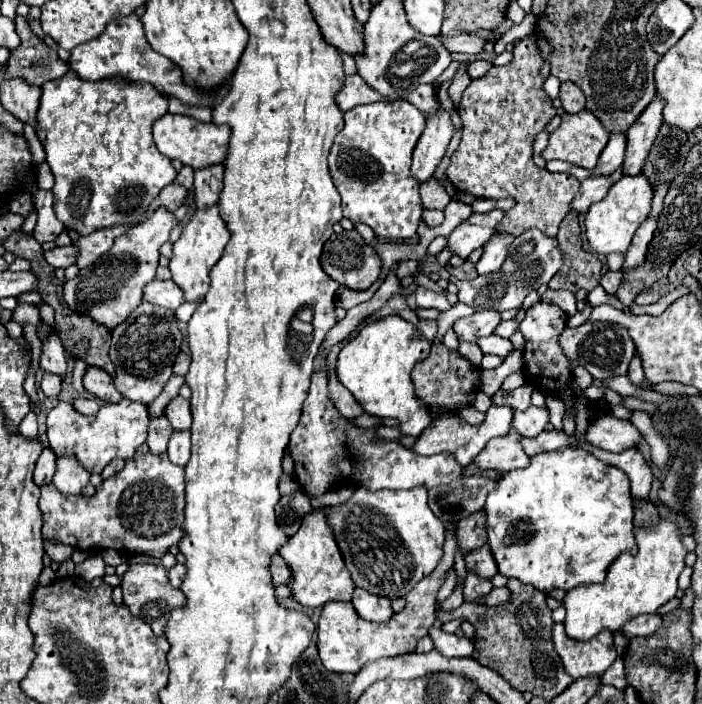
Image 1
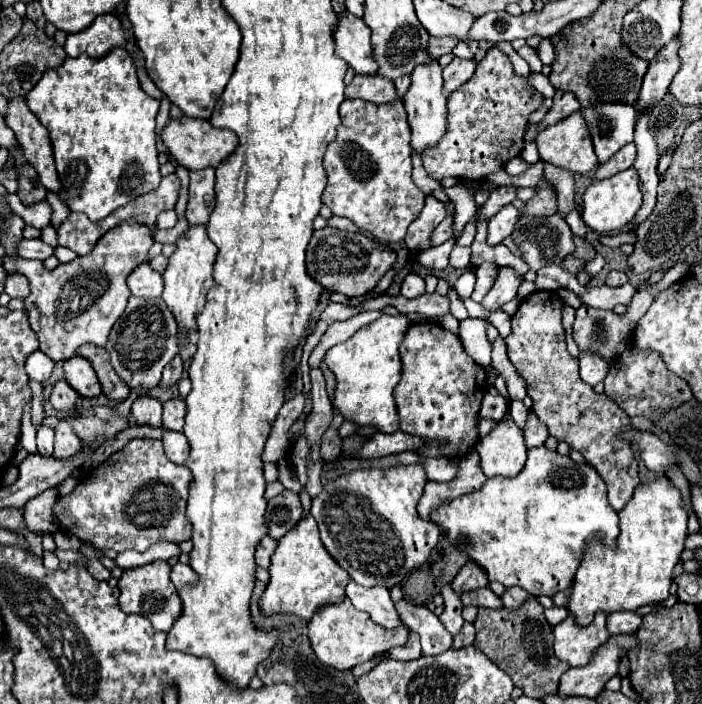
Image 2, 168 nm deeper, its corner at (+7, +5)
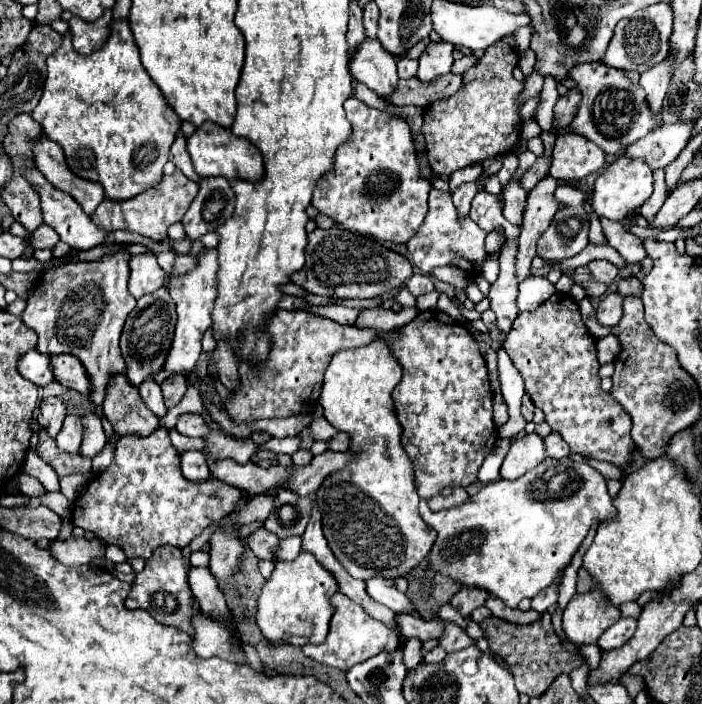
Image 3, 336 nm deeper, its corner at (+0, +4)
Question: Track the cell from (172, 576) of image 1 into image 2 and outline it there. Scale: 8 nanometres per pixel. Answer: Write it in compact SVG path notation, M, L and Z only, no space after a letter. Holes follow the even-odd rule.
M177 562L175 566L173 566L173 570L171 570L171 582L175 584L175 588L177 590L181 590L183 586L193 586L195 582L197 582L197 574L193 572L193 568L189 566L189 564L181 564L181 562Z

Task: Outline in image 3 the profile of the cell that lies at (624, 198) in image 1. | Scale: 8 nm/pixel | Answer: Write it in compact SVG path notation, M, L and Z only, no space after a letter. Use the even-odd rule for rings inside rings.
M620 157L612 165L604 167L602 173L594 181L594 191L592 191L592 209L598 217L606 217L610 221L624 221L630 213L640 209L652 195L652 171L650 167L644 165L640 159L628 159Z

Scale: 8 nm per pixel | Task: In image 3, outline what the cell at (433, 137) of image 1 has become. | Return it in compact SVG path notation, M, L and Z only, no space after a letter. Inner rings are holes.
M430 43L420 57L420 67L416 77L424 83L430 83L440 75L450 73L452 61L454 61L452 51L454 47L450 43Z

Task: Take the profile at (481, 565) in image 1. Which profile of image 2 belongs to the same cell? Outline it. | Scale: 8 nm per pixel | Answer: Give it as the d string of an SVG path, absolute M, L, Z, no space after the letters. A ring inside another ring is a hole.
M467 562L461 572L455 576L455 580L451 582L451 588L461 596L463 592L469 590L479 590L487 586L487 574L481 572L481 568L475 562Z

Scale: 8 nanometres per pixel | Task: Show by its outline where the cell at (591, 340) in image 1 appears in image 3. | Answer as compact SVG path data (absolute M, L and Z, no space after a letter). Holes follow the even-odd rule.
M612 293L602 297L600 305L596 307L596 319L604 327L616 327L622 319L622 295Z

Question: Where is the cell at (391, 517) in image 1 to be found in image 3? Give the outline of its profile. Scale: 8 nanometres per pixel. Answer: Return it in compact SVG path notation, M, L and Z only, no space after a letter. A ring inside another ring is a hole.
M384 337L374 339L370 345L356 347L356 349L342 349L338 351L324 375L324 385L320 393L320 405L324 407L324 417L338 429L346 431L352 439L350 449L356 451L356 459L338 471L336 475L328 475L318 489L318 507L322 513L322 529L332 549L334 557L342 563L342 567L356 579L368 581L372 577L384 579L398 579L408 575L418 563L428 557L438 533L428 527L418 511L418 491L416 491L416 477L410 457L404 453L400 435L402 427L394 413L392 391L402 379L402 365L396 361L388 341Z

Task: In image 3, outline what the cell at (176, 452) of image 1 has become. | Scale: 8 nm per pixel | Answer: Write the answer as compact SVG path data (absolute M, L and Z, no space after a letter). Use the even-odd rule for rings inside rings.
M184 451L180 455L180 467L182 467L182 473L186 479L190 481L206 481L210 479L210 469L208 469L208 463L206 463L206 457L202 451Z

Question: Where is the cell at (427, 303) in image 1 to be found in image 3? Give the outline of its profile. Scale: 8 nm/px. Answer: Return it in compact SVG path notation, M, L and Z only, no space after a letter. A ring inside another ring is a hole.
M414 273L408 281L406 281L406 287L408 291L414 295L414 297L420 297L420 295L426 295L434 289L434 283L432 283L432 277L428 275L422 275L422 273Z

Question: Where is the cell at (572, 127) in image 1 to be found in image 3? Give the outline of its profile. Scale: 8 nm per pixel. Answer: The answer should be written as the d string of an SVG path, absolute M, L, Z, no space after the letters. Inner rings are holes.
M560 133L556 137L550 175L554 179L584 179L604 167L604 151L580 133Z

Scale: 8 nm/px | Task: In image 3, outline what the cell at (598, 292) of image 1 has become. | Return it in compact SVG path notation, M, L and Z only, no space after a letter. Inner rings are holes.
M592 212L590 216L590 230L588 234L589 242L595 245L607 244L605 235L603 234L600 224L600 217Z

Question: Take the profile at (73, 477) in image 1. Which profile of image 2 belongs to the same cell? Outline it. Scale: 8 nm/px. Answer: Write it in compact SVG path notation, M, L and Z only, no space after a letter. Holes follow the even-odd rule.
M59 422L57 430L55 430L55 452L53 452L53 458L67 460L67 458L75 456L79 450L81 450L81 440L77 438L77 434L73 434L73 428L65 426L65 422Z

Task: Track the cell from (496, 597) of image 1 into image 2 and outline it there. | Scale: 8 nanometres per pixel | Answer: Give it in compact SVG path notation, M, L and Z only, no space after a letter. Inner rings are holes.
M509 588L509 590L501 596L505 608L509 608L509 610L515 610L517 606L521 606L521 602L525 602L525 598L529 598L529 594L525 594L525 592L519 590L519 588Z

